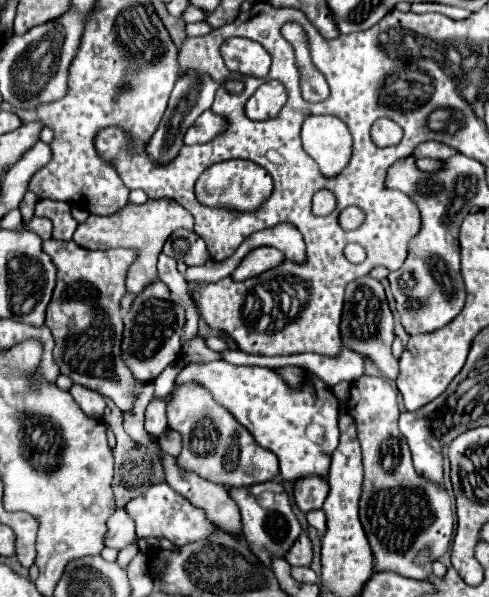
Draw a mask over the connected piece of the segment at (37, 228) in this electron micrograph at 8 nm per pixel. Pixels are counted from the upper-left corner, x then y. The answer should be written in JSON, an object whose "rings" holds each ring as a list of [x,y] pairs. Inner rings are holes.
{"rings":[[[33,216],[29,222],[23,222],[23,226],[31,232],[37,232],[37,236],[41,236],[41,240],[49,240],[51,238],[51,222],[47,218],[37,218]]]}

